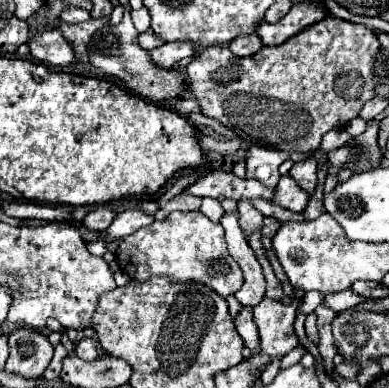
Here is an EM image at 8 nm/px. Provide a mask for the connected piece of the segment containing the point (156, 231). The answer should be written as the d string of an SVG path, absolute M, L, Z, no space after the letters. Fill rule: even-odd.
M198 210L172 212L162 222L152 222L142 230L118 242L116 262L124 274L136 282L146 282L152 276L168 276L170 282L202 282L222 298L236 294L242 286L242 270L226 250L224 230L220 224L210 222Z

